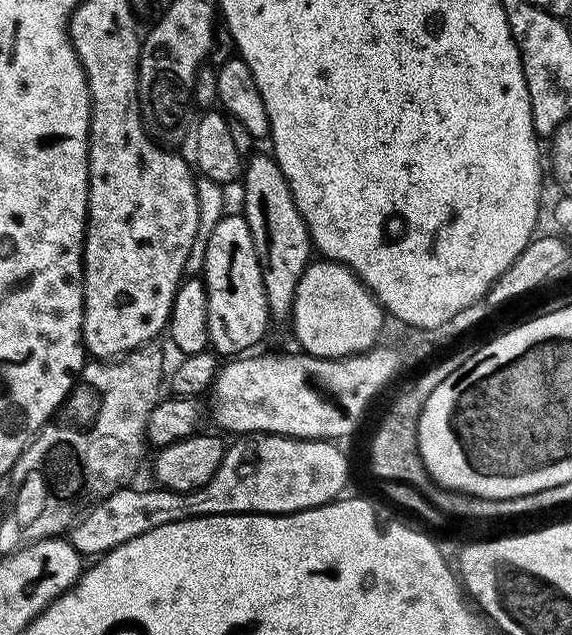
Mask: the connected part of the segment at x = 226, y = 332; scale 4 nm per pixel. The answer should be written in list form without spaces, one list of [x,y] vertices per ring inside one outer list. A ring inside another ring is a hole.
[[[240,212],[224,215],[215,223],[211,237],[207,239],[206,259],[203,280],[207,291],[207,335],[209,349],[225,359],[248,354],[256,350],[265,332],[271,326],[267,295],[263,291],[263,275],[259,255],[255,251],[255,243],[251,239],[251,227],[246,223]]]

